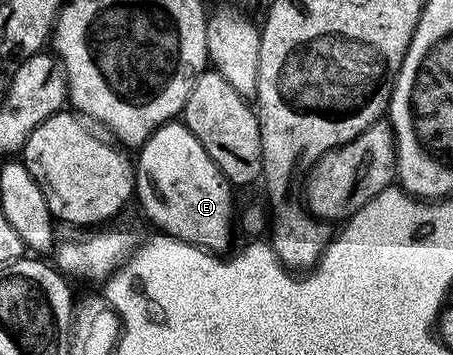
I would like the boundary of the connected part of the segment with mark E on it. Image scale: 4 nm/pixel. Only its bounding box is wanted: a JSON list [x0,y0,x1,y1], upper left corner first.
[133,120,232,254]

